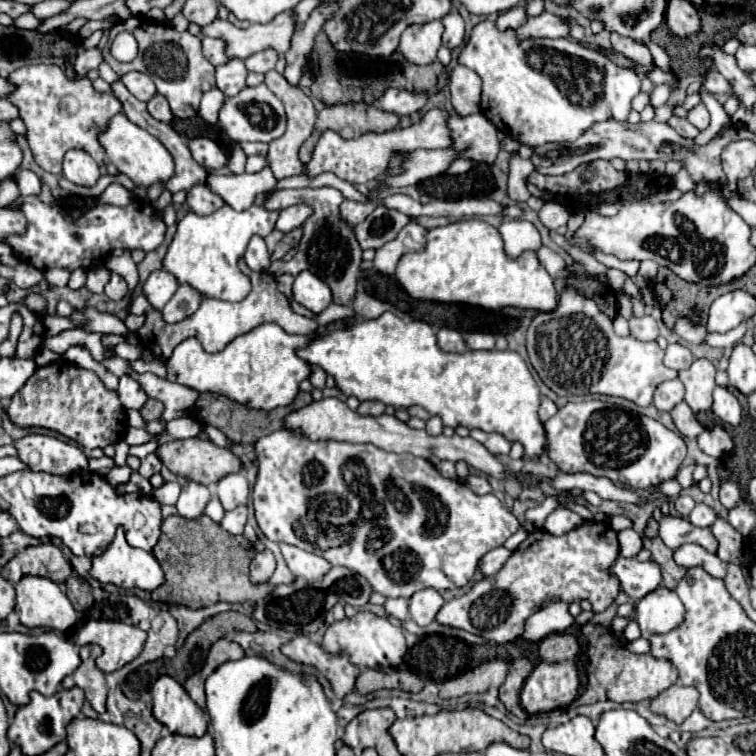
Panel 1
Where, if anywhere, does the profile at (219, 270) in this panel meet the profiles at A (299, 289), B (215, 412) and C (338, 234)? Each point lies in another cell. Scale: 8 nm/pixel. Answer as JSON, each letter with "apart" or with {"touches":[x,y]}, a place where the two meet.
{"A":"apart","B":"apart","C":{"touches":[265,207]}}

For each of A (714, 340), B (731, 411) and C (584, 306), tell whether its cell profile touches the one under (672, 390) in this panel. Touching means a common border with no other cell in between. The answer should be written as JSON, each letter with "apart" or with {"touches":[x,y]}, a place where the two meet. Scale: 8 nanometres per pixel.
{"A":"apart","B":"apart","C":{"touches":[658,384]}}

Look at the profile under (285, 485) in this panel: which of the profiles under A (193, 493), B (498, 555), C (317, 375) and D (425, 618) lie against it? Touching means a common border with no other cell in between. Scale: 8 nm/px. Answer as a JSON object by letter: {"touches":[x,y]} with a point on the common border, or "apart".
{"A":"apart","B":{"touches":[487,552]},"C":"apart","D":{"touches":[424,588]}}

